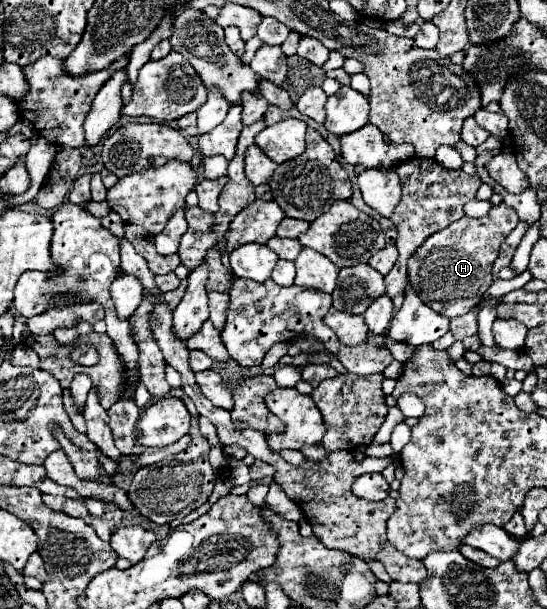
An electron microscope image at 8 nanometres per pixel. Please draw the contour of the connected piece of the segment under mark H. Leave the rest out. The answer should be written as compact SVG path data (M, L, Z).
M505 204L499 208L501 216L469 218L464 215L461 220L431 234L409 258L407 270L411 288L415 288L423 304L427 304L431 310L453 318L467 314L471 308L475 308L475 304L479 304L483 292L493 282L492 265L499 254L501 242L519 222L519 216L513 208Z

